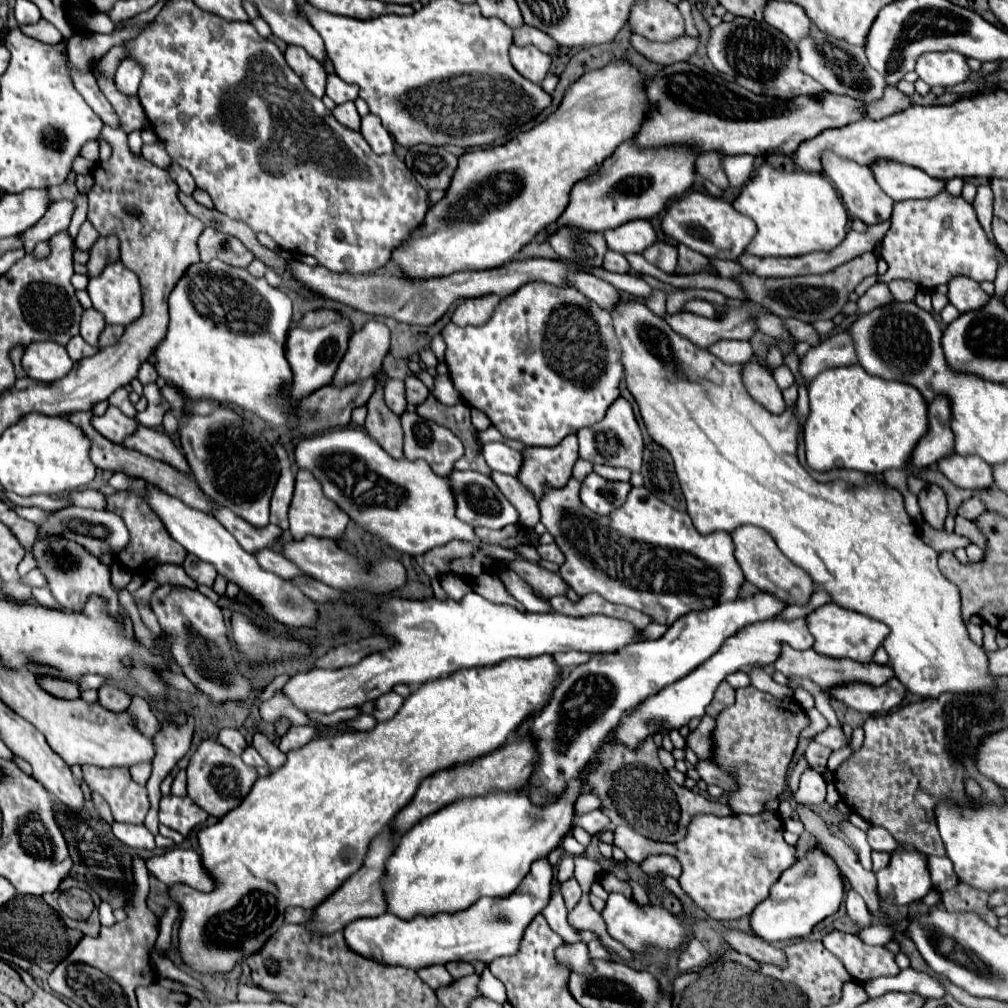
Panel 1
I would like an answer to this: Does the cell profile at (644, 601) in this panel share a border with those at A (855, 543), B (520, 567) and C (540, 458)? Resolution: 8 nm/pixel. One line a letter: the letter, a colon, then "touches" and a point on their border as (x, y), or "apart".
A: touches (699, 532)
B: touches (564, 579)
C: touches (552, 486)

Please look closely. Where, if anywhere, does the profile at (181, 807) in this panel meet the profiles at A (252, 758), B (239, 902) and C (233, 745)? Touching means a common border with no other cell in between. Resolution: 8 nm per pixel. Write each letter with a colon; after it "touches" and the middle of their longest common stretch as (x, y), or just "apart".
A: apart
B: touches (200, 827)
C: apart

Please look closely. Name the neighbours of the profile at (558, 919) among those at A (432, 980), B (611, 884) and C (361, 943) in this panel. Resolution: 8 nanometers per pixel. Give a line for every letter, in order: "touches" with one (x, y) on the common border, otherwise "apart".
A: apart
B: apart
C: touches (549, 900)

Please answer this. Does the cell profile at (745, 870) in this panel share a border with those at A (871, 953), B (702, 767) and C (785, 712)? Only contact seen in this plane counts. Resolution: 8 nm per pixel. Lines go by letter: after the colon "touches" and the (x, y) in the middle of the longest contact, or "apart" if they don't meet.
A: apart
B: apart
C: touches (748, 813)

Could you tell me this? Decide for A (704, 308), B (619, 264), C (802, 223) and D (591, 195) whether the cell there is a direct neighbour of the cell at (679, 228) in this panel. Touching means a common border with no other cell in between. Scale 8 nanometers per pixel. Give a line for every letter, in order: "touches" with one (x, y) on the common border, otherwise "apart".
A: apart
B: apart
C: touches (751, 219)
D: touches (673, 199)

